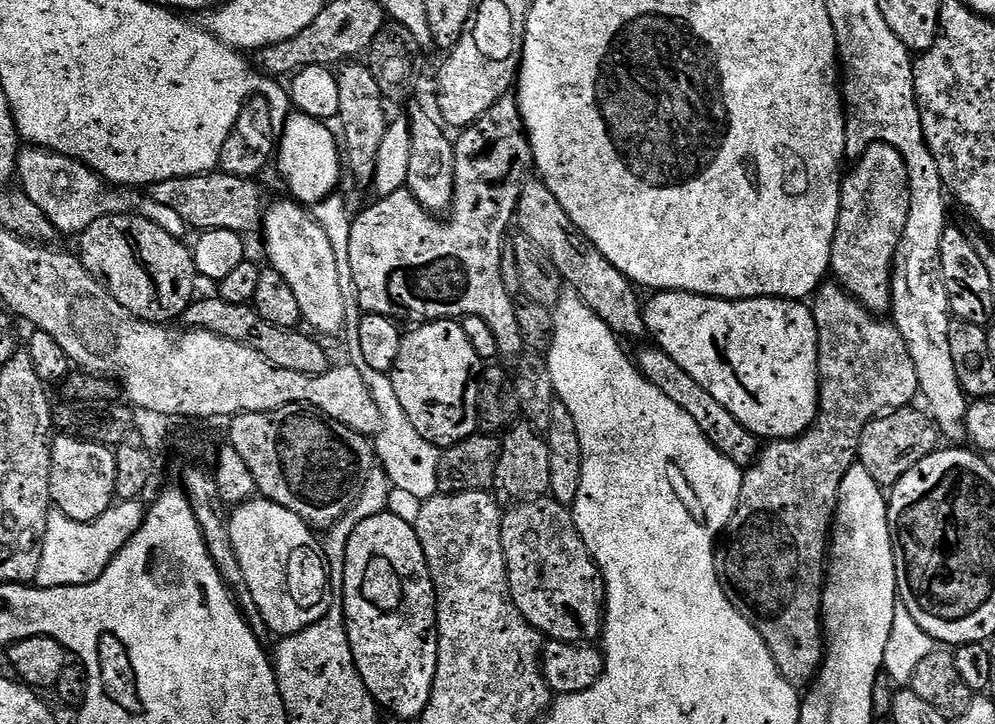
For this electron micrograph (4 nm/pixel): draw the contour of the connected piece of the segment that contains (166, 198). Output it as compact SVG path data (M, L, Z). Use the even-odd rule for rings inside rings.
M213 170L197 176L170 178L166 182L151 185L150 196L154 202L174 210L189 229L209 232L230 230L249 234L261 227L266 211L266 199L260 193L257 181L243 176L232 176L229 172Z

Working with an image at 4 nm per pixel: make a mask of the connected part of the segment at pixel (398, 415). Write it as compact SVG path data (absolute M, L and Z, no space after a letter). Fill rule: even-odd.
M397 407L393 412L381 411L380 431L375 433L375 440L375 459L378 461L379 467L384 469L392 488L406 490L407 493L414 494L414 497L420 501L429 500L431 496L437 495L436 471L441 449L437 448L435 444L426 442L426 438L422 438L422 434L418 434L418 430L414 430L410 418L406 418L406 410Z

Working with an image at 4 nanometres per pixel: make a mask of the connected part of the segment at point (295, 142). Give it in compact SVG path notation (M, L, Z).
M296 110L283 121L278 132L274 164L280 167L280 176L288 187L287 195L304 206L315 206L339 189L336 187L340 184L340 168L342 172L342 148L337 133L328 127L325 121Z

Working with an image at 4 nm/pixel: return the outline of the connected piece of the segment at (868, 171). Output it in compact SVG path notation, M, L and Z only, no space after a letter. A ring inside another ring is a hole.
M872 144L851 167L852 173L843 177L840 186L840 213L832 243L830 272L865 310L884 314L892 306L893 260L910 214L906 162L894 146Z

